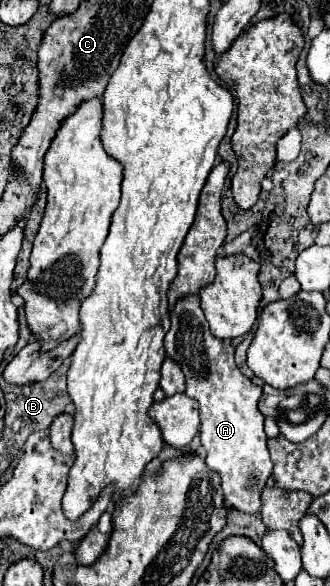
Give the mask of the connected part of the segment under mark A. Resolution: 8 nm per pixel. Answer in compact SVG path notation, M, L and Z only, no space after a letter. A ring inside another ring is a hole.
M198 296L178 300L170 312L170 330L164 336L166 356L180 364L186 376L184 394L200 404L200 438L206 464L220 474L226 502L244 514L260 512L260 494L272 474L272 460L266 448L264 416L258 410L260 388L252 384L234 362L234 348L226 340L210 336Z

